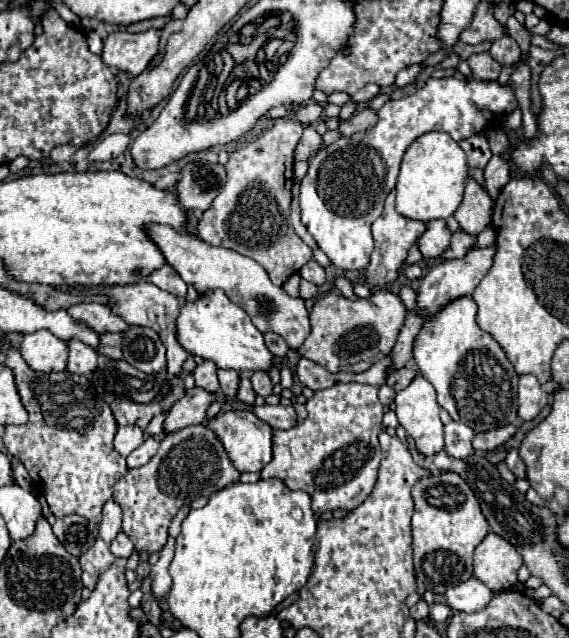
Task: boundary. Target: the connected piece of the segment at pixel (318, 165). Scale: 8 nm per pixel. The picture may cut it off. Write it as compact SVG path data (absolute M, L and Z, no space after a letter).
M430 77L414 95L388 101L378 111L378 123L370 131L366 129L350 137L340 137L336 143L322 147L310 157L310 167L300 189L302 223L336 267L350 271L364 269L374 249L370 225L382 215L386 195L396 185L400 161L408 145L428 131L444 131L454 141L468 139L482 133L486 125L492 123L494 113L508 115L516 107L518 101L510 83L486 83L474 77L468 77L466 81L454 77Z

